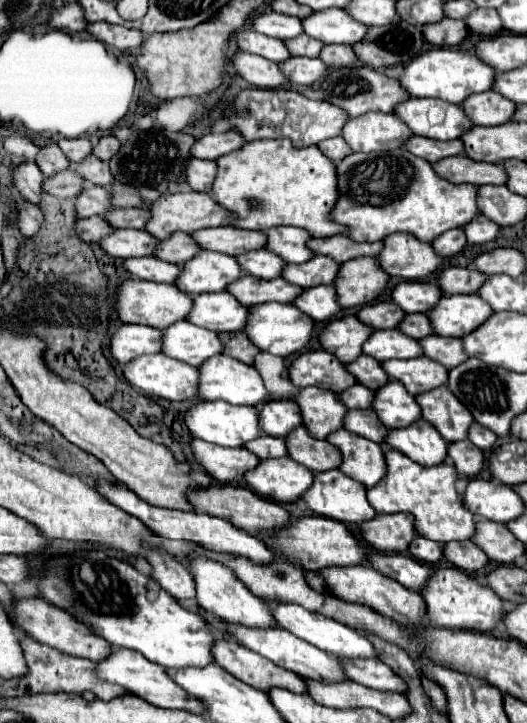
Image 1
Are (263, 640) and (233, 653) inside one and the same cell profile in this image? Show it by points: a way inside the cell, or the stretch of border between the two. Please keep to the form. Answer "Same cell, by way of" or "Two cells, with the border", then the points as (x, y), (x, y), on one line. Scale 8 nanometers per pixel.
Two cells, with the border (233, 638), (242, 646), (246, 646), (246, 648), (261, 654), (264, 658), (268, 658), (274, 664), (286, 668), (286, 670), (291, 670), (303, 678)

